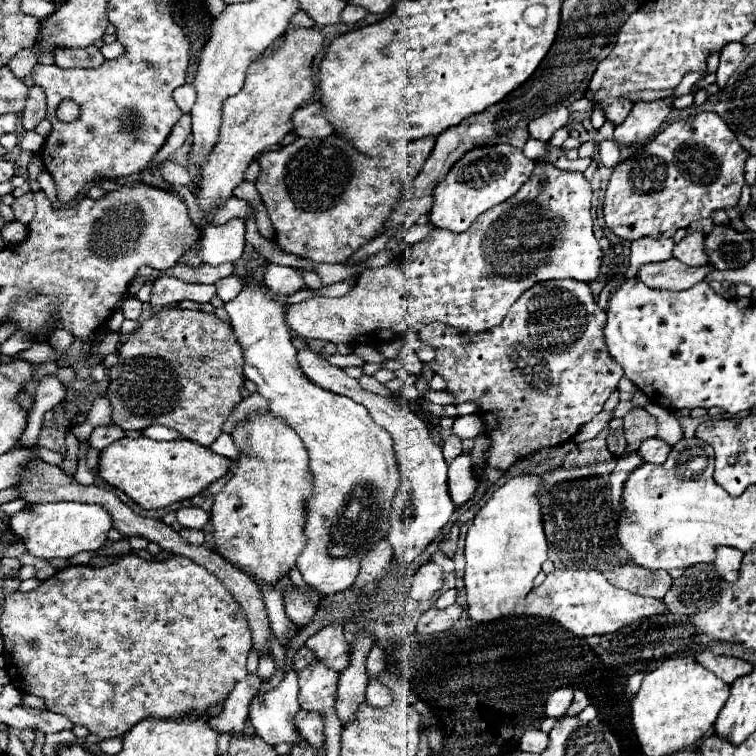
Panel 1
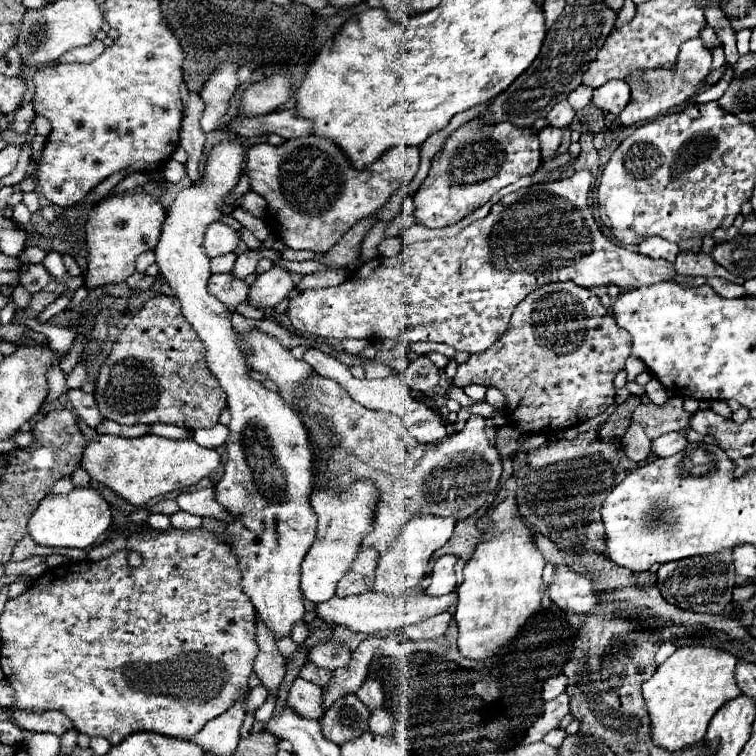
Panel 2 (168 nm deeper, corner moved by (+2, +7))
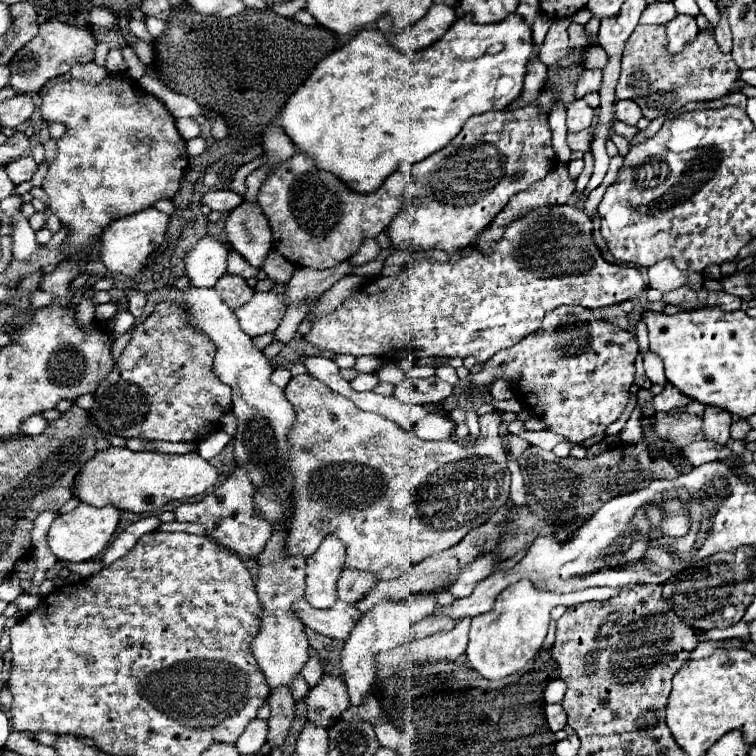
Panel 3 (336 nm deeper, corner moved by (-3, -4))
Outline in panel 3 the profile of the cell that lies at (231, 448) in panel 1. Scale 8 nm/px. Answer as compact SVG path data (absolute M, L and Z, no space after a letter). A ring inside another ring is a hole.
M212 432L212 434L208 434L204 440L201 440L198 443L197 451L202 458L206 458L206 460L210 460L210 458L214 458L216 454L220 454L222 452L222 448L228 444L232 440L232 436L228 436L226 432Z

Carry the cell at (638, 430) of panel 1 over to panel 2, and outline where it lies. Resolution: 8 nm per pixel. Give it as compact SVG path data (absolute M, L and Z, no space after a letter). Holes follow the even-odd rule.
M671 397L663 405L641 403L633 413L633 421L641 423L651 439L663 433L687 429L689 419L691 415L683 409L683 397Z

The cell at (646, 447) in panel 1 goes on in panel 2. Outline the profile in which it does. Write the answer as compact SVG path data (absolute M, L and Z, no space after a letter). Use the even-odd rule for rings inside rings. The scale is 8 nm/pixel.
M673 431L673 433L661 435L661 437L657 437L657 439L653 441L653 453L655 453L657 457L671 457L671 455L683 451L687 445L689 445L687 435Z

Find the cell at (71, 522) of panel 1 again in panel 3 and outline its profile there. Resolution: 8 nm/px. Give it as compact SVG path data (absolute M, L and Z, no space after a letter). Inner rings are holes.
M80 504L76 510L68 514L60 514L48 532L48 546L54 552L54 556L62 562L86 562L98 556L112 540L112 534L116 530L116 524L120 520L120 510L114 506L96 508L90 504Z

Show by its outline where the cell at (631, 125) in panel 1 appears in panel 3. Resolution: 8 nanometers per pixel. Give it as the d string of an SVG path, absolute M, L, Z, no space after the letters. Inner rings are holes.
M638 26L624 48L622 72L616 86L616 96L634 100L648 120L658 116L672 116L680 106L688 102L708 102L726 96L740 70L736 68L730 54L722 54L716 46L712 28L708 34L700 32L684 52L668 56L664 52L664 26Z

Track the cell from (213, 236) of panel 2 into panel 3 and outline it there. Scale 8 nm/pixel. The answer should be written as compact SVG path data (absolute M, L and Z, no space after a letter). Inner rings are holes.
M204 236L186 256L186 276L194 286L214 286L226 274L228 248L216 236Z

